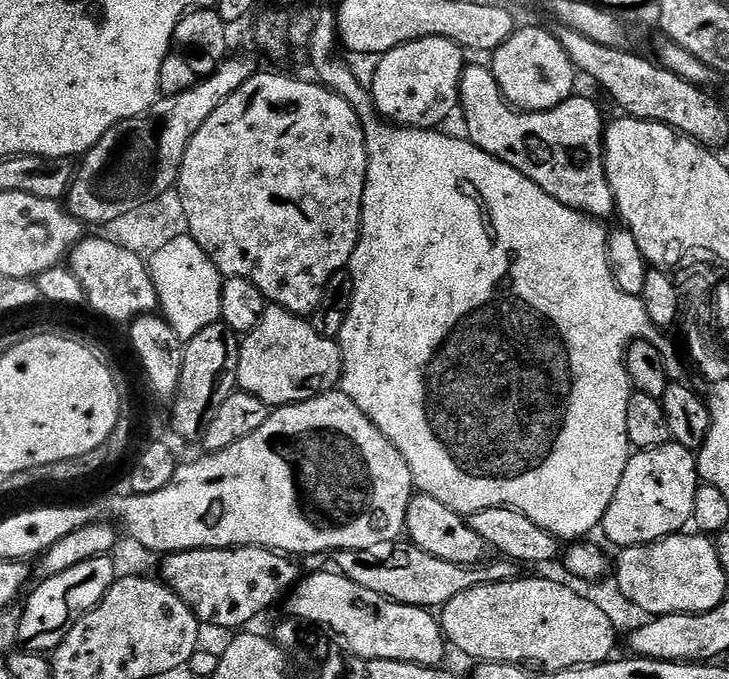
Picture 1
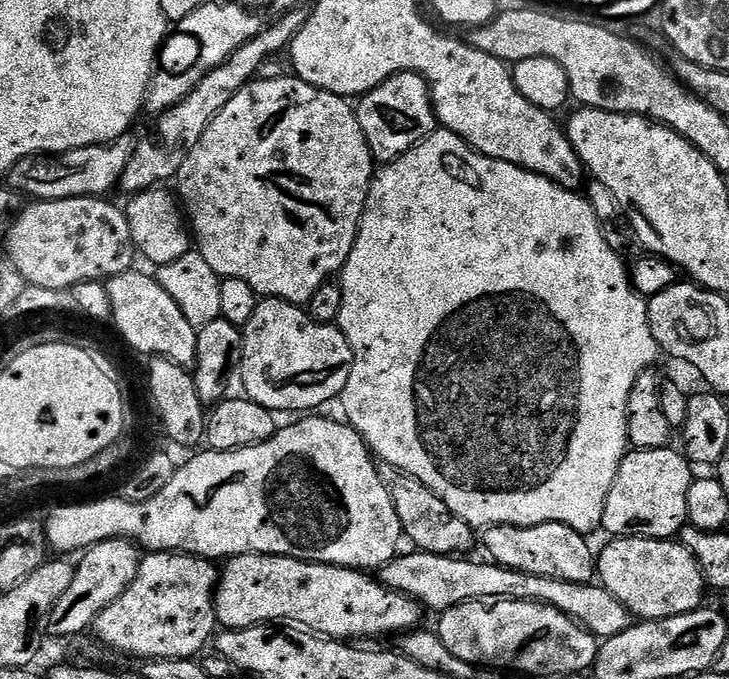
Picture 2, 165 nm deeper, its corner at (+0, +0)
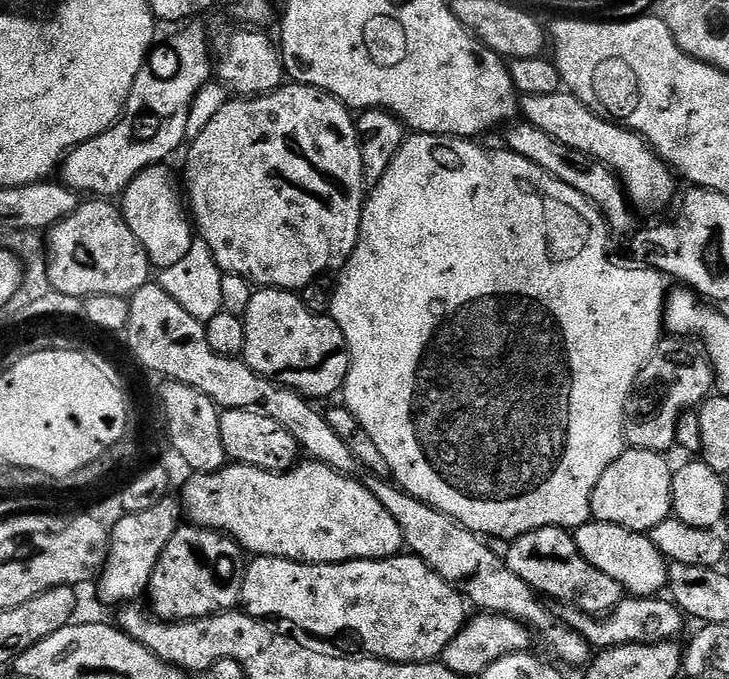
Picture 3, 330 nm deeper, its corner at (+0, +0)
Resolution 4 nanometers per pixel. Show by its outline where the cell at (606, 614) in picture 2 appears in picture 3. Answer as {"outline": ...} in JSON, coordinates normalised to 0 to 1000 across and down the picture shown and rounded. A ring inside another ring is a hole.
{"outline":[[[904,876],[898,878],[868,878],[852,884],[849,892],[838,904],[824,909],[812,907],[791,895],[783,895],[779,890],[768,890],[765,912],[782,928],[798,934],[813,957],[831,954],[846,954],[860,948],[907,948],[915,943],[926,944],[927,935],[938,925],[941,909],[920,882],[912,884]]]}

